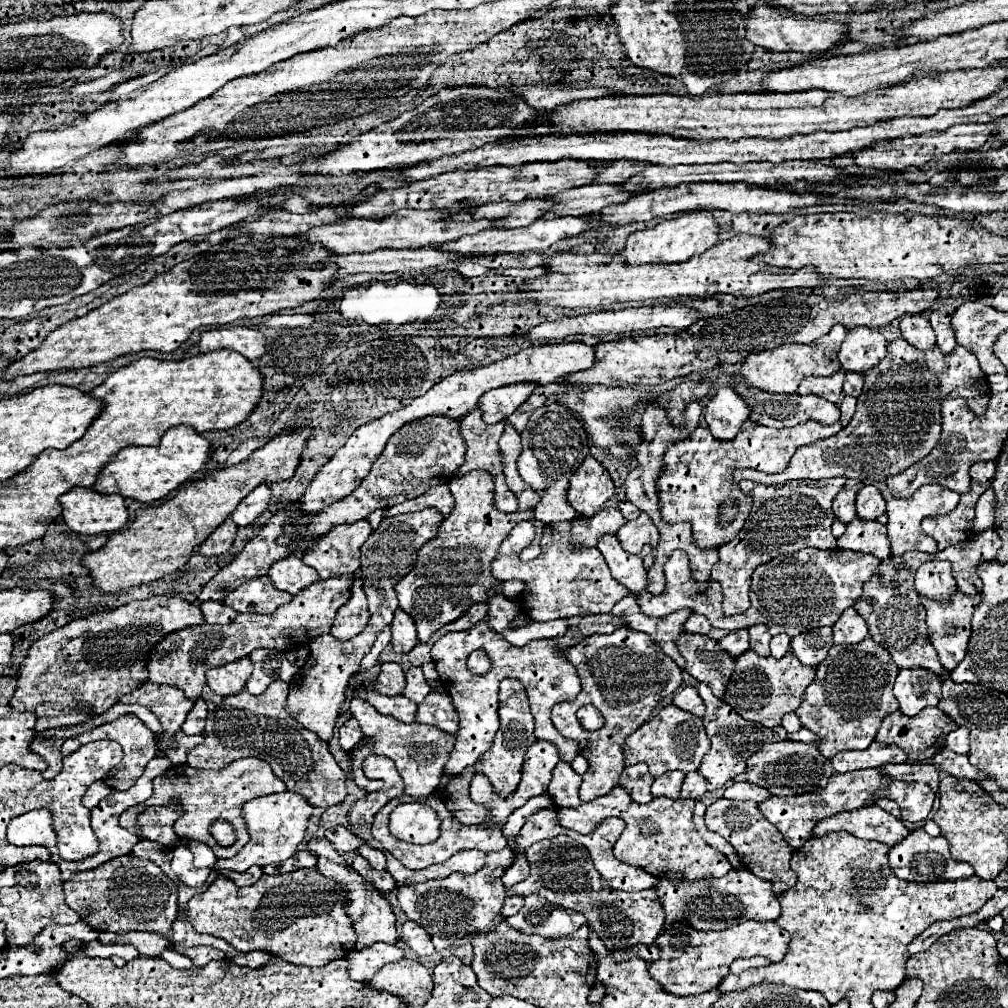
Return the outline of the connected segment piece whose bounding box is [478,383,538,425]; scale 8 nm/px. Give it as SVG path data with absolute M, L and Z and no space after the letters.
M514 383L490 389L478 401L478 407L484 413L484 421L488 421L490 425L504 421L516 407L520 407L534 393L536 387L536 383Z

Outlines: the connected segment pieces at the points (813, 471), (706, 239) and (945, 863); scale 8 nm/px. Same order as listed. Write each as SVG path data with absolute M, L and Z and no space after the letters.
M898 337L888 345L884 361L864 373L864 389L848 427L834 437L798 447L784 473L768 475L756 469L736 469L734 479L750 479L760 485L784 485L794 479L830 477L874 483L886 481L886 477L902 473L934 449L940 439L942 425L940 405L950 393L962 395L974 415L984 415L990 389L976 357L960 345L950 355L940 353L938 347L918 351Z
M694 211L694 213L686 213L686 215L670 219L670 221L662 221L650 229L632 233L626 239L622 257L632 265L640 265L640 263L684 263L692 255L698 255L698 253L704 253L706 249L710 249L716 241L718 241L718 225L716 225L714 217L708 211L698 211L698 213Z
M914 829L898 841L896 845L890 847L888 851L888 861L896 877L904 881L942 881L942 879L968 879L974 875L974 869L970 865L964 865L962 861L952 861L948 857L948 841L944 837L930 837L924 833L924 829Z

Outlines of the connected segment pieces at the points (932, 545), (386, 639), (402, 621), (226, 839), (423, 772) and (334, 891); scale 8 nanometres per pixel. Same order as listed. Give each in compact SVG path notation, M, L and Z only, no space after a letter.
M924 485L910 499L894 499L888 489L882 489L882 497L886 499L886 513L888 513L886 527L888 527L888 537L892 541L894 557L898 557L906 551L914 551L914 549L924 551L924 553L936 553L938 551L936 541L928 539L926 535L920 535L920 523L924 517L940 517L940 515L950 513L960 501L960 495L956 491L950 491L940 485Z
M384 631L382 639L378 639L378 641L374 643L374 647L370 649L370 653L362 659L362 663L360 663L360 671L368 671L368 669L372 669L372 667L376 665L376 661L378 661L378 655L382 653L382 649L384 649L388 643L390 643L390 631Z
M402 609L394 611L394 621L390 629L392 629L392 645L396 653L408 653L418 643L414 621Z
M216 821L212 825L212 835L220 845L232 845L234 841L234 831L226 821Z
M354 697L350 701L350 713L358 719L362 731L364 731L364 739L376 739L376 743L368 749L356 749L354 751L354 767L352 767L352 775L354 781L360 789L364 791L378 791L384 787L384 781L370 781L364 771L362 771L362 763L368 755L384 755L388 759L394 761L400 777L404 779L406 785L406 795L412 797L428 797L438 789L440 777L444 775L444 765L448 763L448 757L454 749L456 737L440 731L440 729L432 729L430 725L420 725L420 723L402 723L396 717L390 715L382 715L376 713L376 709L372 709L372 705L360 697Z
M298 869L284 875L262 875L250 887L236 887L234 881L230 881L224 875L218 875L216 881L204 893L188 901L186 909L180 911L178 917L188 917L188 921L198 933L220 937L242 953L268 951L294 965L322 967L334 959L344 957L348 951L356 947L356 931L350 915L346 913L346 907L346 891L334 879L324 877L318 869Z

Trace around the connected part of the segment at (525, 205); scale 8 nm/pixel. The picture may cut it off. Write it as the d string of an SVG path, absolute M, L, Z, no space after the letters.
M524 199L520 203L510 203L510 201L502 201L502 203L486 203L476 207L472 213L468 213L468 217L484 217L484 219L502 219L500 227L506 229L514 229L514 227L528 227L532 221L540 219L546 211L550 211L554 205L552 199Z

